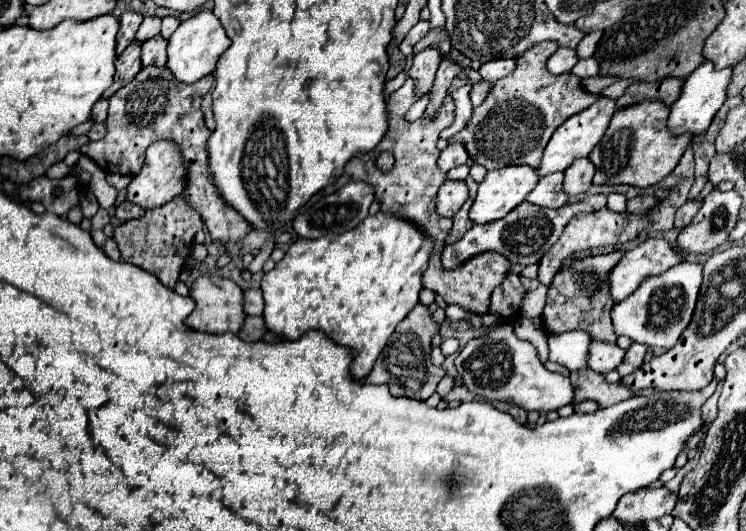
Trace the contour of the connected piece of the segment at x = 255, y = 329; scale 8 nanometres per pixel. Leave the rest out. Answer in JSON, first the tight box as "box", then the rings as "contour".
{"box":[240,316,268,342],"contour":[[[248,316],[246,318],[246,322],[244,322],[244,328],[240,330],[240,338],[242,340],[246,340],[246,342],[256,342],[256,340],[262,340],[264,336],[268,334],[268,328],[266,328],[266,324],[264,324],[264,320],[262,318],[252,318],[252,316]]]}

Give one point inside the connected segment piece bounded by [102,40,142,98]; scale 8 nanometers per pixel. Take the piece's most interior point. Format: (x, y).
(128, 64)

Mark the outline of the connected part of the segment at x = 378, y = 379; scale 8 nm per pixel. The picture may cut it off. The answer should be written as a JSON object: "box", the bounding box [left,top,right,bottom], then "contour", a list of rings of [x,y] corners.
{"box":[364,302,446,400],"contour":[[[418,302],[416,308],[410,310],[410,314],[398,324],[398,328],[394,330],[394,336],[390,336],[384,352],[378,356],[372,372],[364,378],[364,382],[388,384],[394,396],[408,396],[416,400],[426,400],[428,396],[432,396],[436,392],[438,382],[446,374],[442,368],[436,368],[430,362],[430,342],[432,342],[432,336],[440,334],[440,328],[442,326],[434,322],[428,306]]]}

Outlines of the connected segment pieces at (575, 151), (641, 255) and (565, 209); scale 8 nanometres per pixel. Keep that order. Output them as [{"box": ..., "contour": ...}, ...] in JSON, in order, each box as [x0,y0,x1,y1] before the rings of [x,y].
[{"box":[538,96,616,176],"contour":[[[600,96],[590,108],[586,108],[586,110],[578,112],[578,116],[572,116],[570,120],[566,120],[566,124],[562,124],[562,128],[558,128],[558,132],[554,132],[554,136],[550,138],[550,144],[546,146],[546,156],[542,156],[542,164],[538,166],[540,176],[546,176],[546,174],[558,172],[558,170],[566,170],[576,158],[588,156],[594,150],[594,146],[598,144],[598,140],[604,136],[614,112],[616,112],[616,100]]]},{"box":[608,238,684,302],"contour":[[[650,238],[636,248],[626,250],[608,274],[610,298],[614,302],[624,300],[646,276],[662,274],[682,260],[684,258],[662,238]]]},{"box":[442,194,606,268],"contour":[[[590,194],[586,200],[566,204],[558,210],[556,208],[542,208],[542,206],[530,204],[530,202],[522,202],[522,204],[518,204],[518,208],[514,208],[514,212],[506,214],[504,218],[488,222],[488,224],[472,226],[458,242],[446,246],[442,252],[442,264],[444,264],[444,268],[452,268],[452,266],[458,266],[464,260],[480,254],[480,252],[488,252],[488,250],[506,256],[512,264],[522,264],[522,266],[538,264],[542,260],[542,256],[550,250],[550,246],[560,238],[564,226],[568,224],[568,220],[572,216],[576,216],[578,212],[600,210],[604,206],[606,206],[604,194]]]}]

